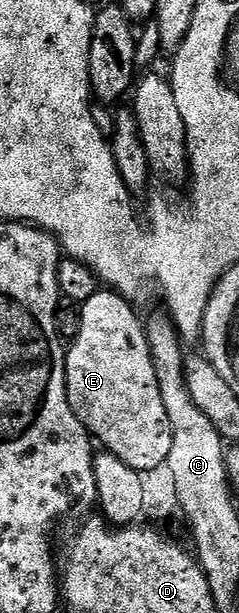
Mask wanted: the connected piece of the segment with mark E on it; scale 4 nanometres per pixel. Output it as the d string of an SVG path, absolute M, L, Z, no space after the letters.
M97 290L86 303L79 305L80 329L76 341L66 352L64 369L68 379L68 401L74 414L84 423L105 452L114 454L141 474L155 468L163 469L170 458L172 427L162 406L158 378L154 378L154 362L148 345L148 333L142 320L136 317L133 305L118 292Z

